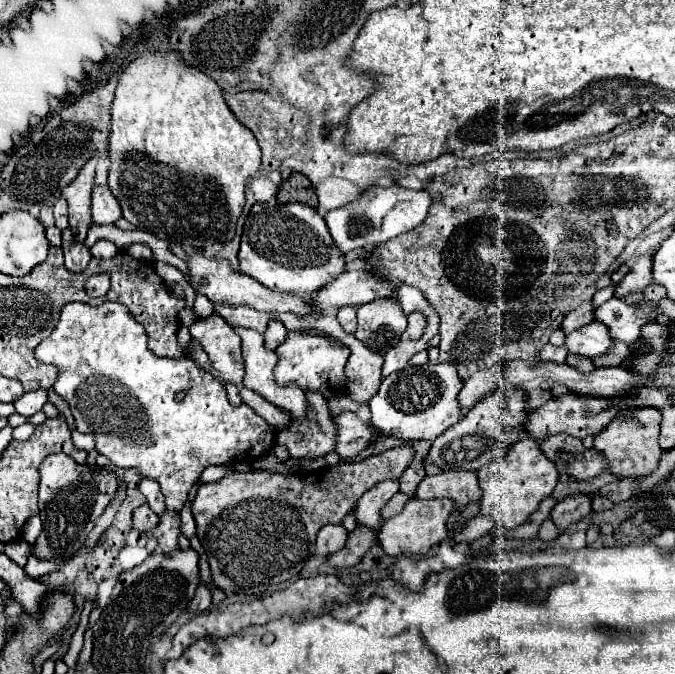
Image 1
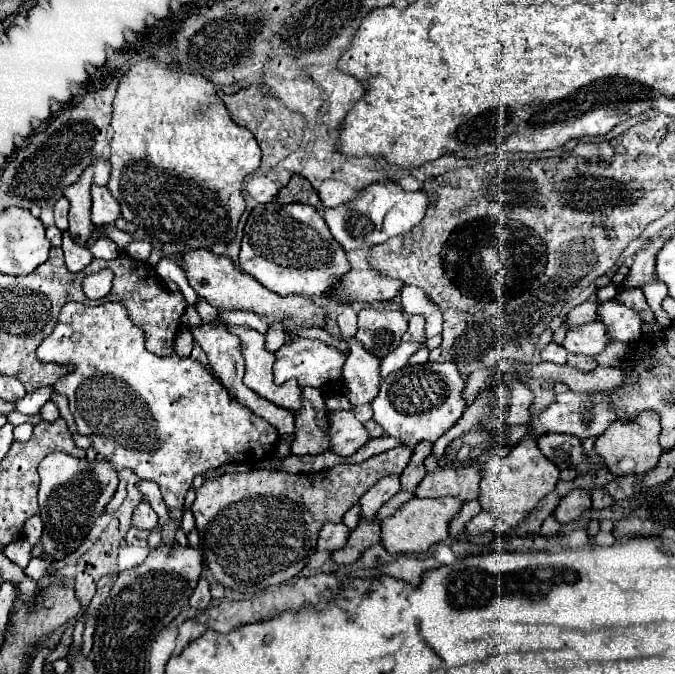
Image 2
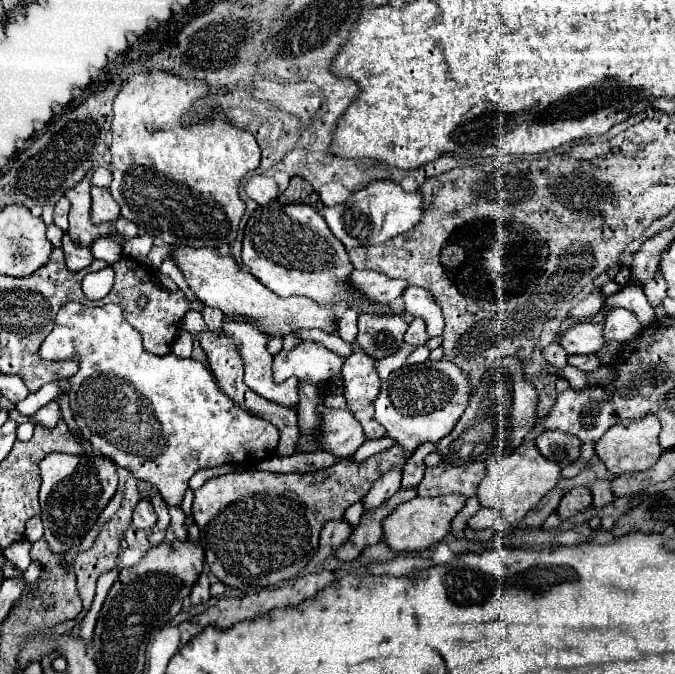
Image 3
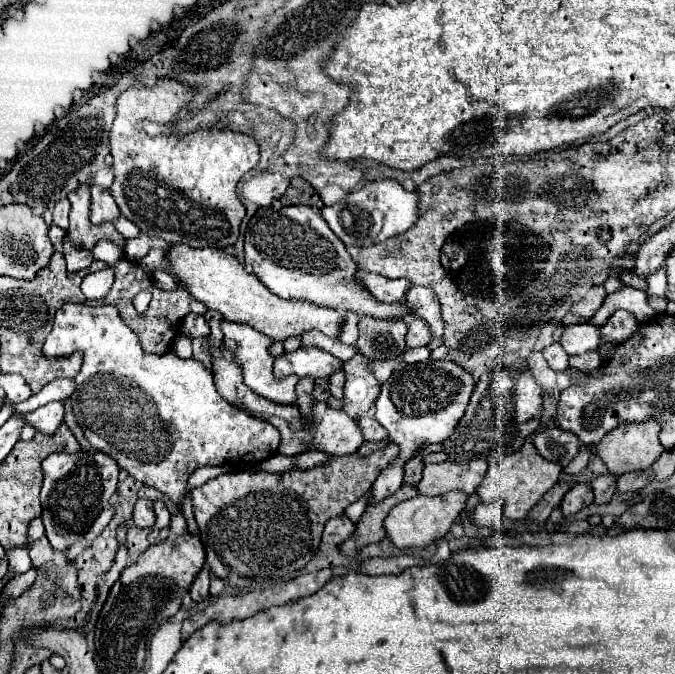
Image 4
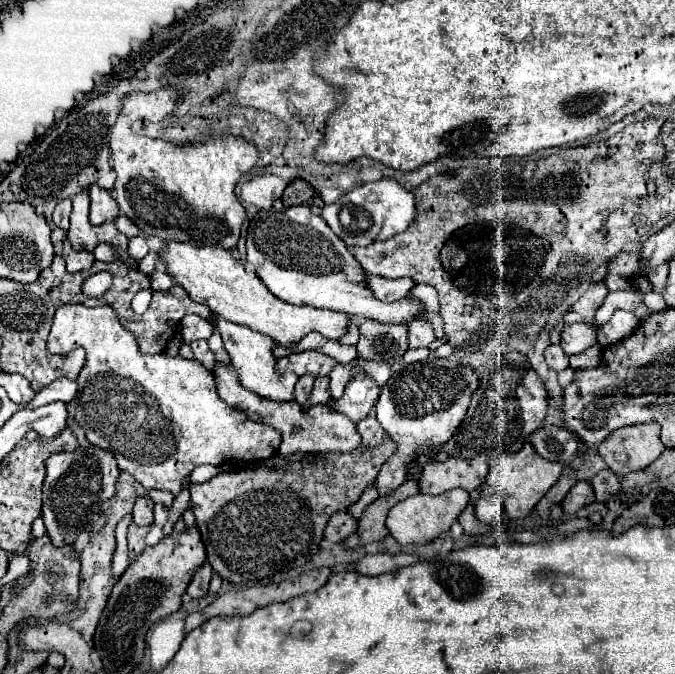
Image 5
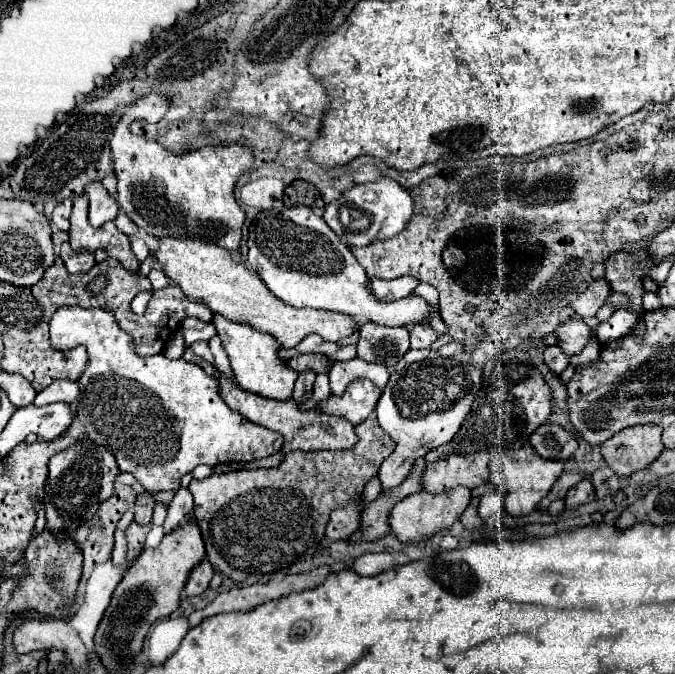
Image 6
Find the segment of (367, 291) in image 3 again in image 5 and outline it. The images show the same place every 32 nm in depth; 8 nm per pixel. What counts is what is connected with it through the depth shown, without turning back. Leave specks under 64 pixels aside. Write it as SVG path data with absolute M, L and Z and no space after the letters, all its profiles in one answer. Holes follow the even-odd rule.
M366 274L366 284L368 288L374 292L374 296L382 302L396 302L408 296L410 288L414 286L412 280L408 278L396 278L396 280L388 280L388 278L380 278L380 276L368 276Z

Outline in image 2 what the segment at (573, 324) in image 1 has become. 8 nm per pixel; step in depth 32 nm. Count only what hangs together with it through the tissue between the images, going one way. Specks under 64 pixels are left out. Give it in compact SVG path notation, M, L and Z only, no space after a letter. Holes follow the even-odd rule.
M592 296L590 300L586 300L586 302L582 302L580 306L572 308L572 310L568 312L568 316L566 316L566 326L568 326L568 330L592 322L592 320L596 318L596 306L598 306L598 304L596 304L596 298Z

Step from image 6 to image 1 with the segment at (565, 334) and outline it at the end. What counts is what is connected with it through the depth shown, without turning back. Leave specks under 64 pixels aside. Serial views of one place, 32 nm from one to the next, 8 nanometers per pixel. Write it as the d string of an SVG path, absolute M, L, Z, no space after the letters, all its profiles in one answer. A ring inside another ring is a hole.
M592 320L584 328L572 332L572 336L566 336L566 348L572 354L580 354L586 358L606 354L612 348L612 344L614 338L610 336L610 330L598 320Z

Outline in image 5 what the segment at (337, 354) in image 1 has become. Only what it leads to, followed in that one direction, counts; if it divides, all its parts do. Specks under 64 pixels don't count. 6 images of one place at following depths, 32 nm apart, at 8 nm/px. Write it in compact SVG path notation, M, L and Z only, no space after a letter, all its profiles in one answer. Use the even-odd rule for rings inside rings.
M306 350L306 352L294 352L290 356L278 358L276 372L294 372L298 376L312 374L314 378L318 378L318 376L328 376L336 368L336 364L338 360L334 360L324 352Z

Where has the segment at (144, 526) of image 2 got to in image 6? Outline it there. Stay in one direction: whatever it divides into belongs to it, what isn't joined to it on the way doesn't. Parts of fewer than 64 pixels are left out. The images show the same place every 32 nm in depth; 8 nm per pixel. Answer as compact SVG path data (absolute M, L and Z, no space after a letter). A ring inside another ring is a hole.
M148 492L140 494L134 504L134 520L138 524L150 524L152 522L152 508L154 508L152 496Z

